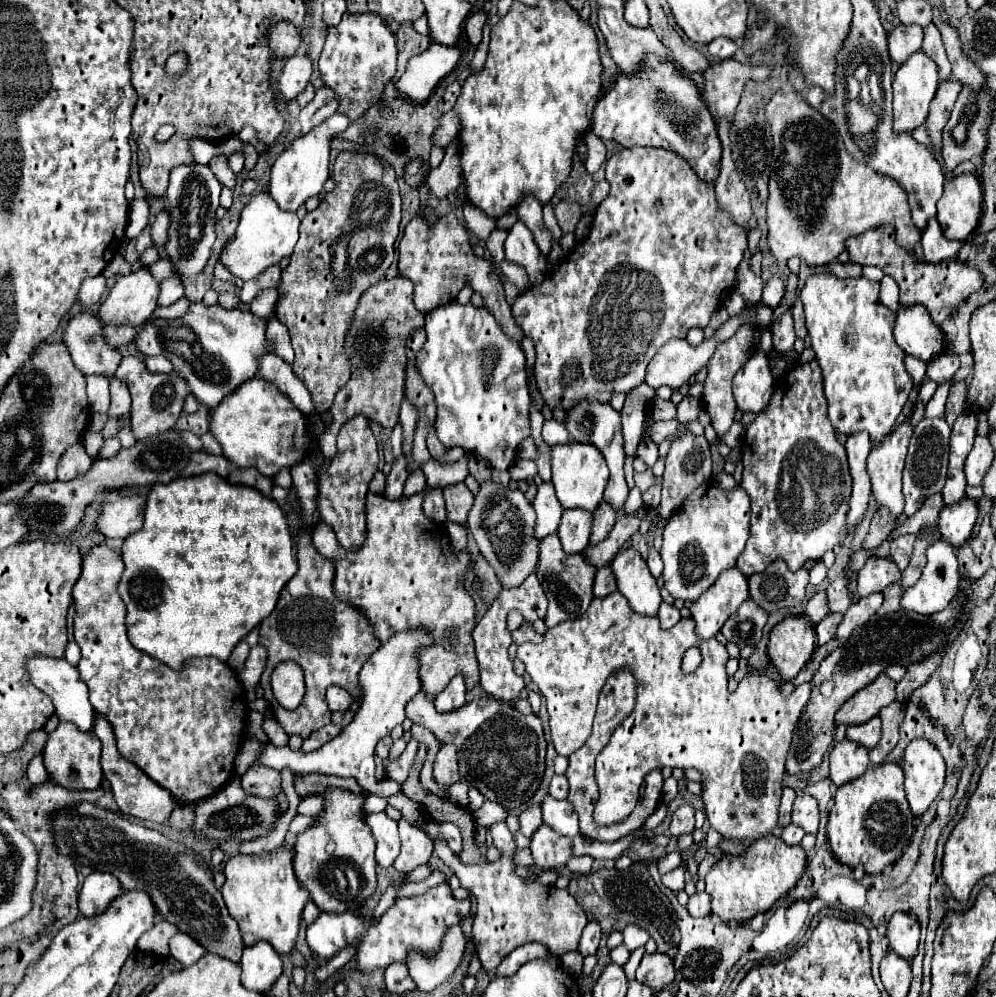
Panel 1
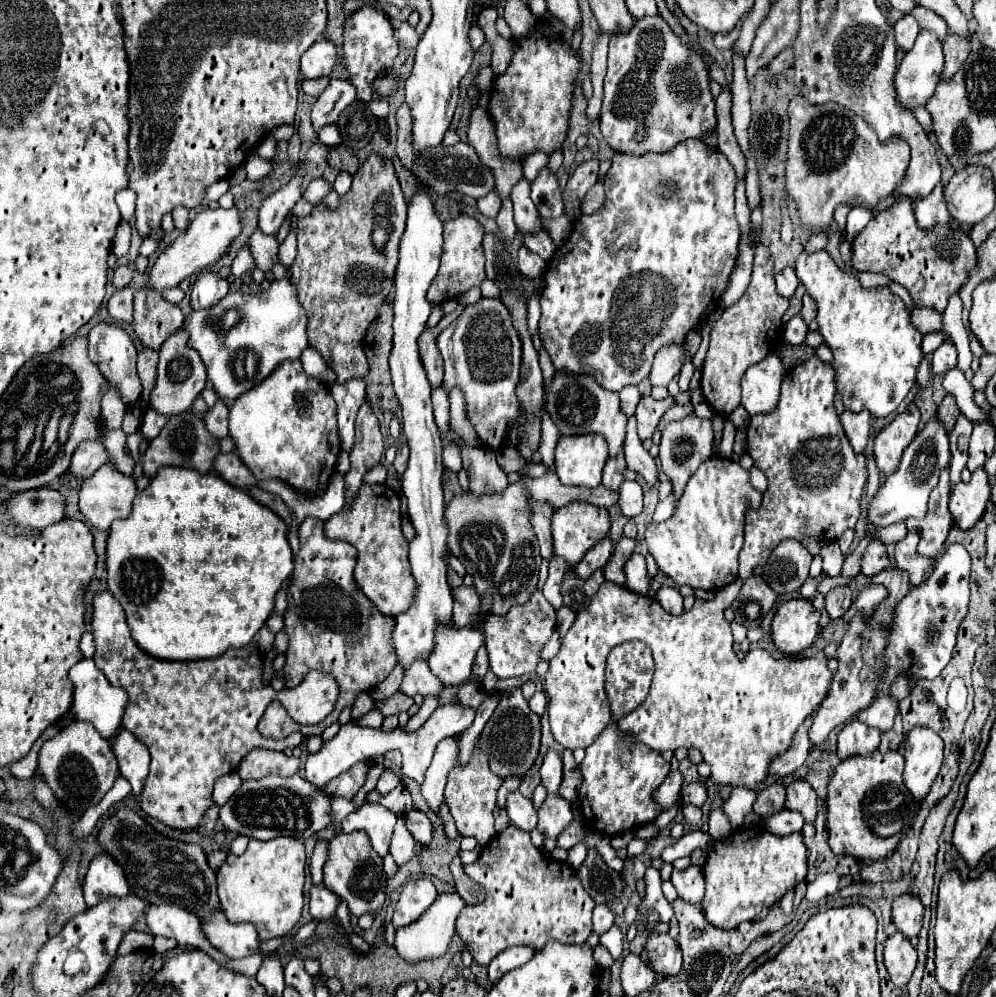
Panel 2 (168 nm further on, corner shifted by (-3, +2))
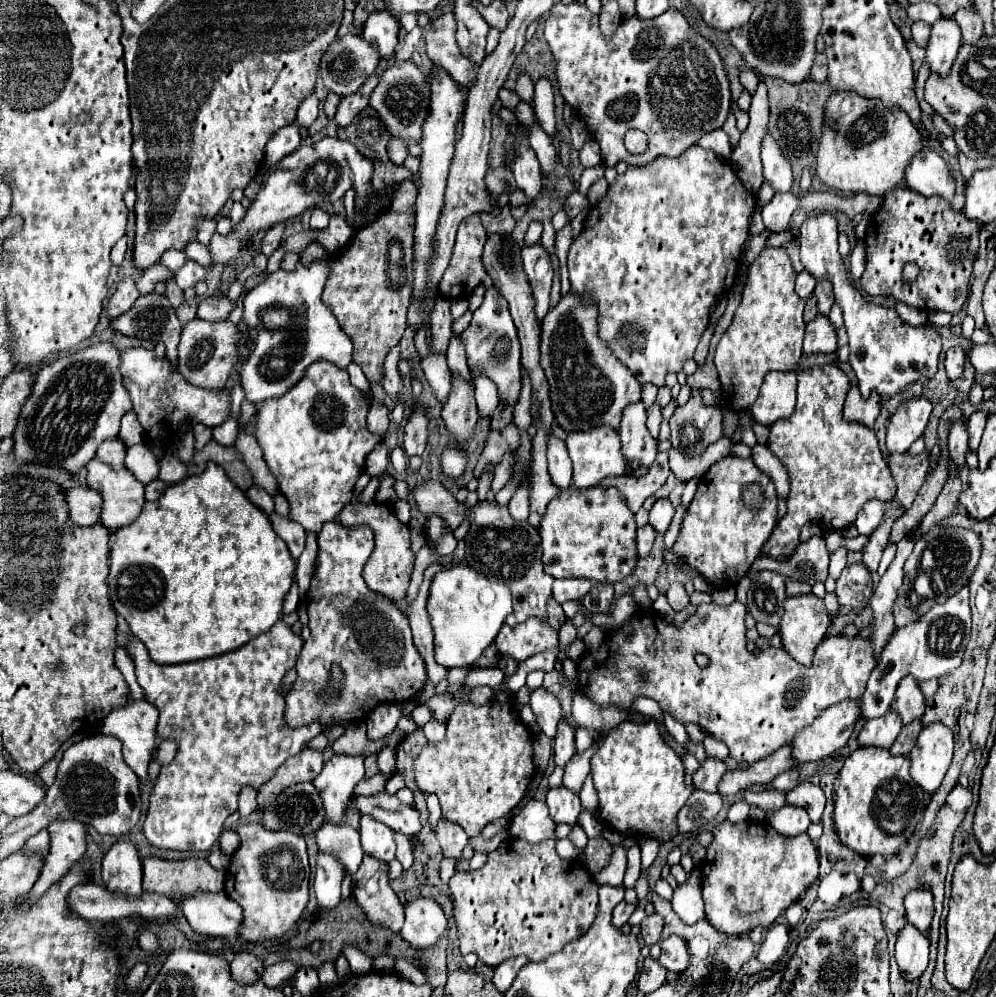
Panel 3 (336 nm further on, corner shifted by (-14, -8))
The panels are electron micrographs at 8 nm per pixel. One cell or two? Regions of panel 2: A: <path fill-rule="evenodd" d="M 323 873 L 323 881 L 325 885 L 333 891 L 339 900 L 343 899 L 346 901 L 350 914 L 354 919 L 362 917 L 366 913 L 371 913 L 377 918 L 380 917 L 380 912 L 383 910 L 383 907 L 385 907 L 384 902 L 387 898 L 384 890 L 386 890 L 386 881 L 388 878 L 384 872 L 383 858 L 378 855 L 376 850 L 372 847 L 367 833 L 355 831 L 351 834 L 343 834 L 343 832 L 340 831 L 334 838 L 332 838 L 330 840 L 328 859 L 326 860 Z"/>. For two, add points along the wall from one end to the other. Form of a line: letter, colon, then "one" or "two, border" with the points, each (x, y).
A: one

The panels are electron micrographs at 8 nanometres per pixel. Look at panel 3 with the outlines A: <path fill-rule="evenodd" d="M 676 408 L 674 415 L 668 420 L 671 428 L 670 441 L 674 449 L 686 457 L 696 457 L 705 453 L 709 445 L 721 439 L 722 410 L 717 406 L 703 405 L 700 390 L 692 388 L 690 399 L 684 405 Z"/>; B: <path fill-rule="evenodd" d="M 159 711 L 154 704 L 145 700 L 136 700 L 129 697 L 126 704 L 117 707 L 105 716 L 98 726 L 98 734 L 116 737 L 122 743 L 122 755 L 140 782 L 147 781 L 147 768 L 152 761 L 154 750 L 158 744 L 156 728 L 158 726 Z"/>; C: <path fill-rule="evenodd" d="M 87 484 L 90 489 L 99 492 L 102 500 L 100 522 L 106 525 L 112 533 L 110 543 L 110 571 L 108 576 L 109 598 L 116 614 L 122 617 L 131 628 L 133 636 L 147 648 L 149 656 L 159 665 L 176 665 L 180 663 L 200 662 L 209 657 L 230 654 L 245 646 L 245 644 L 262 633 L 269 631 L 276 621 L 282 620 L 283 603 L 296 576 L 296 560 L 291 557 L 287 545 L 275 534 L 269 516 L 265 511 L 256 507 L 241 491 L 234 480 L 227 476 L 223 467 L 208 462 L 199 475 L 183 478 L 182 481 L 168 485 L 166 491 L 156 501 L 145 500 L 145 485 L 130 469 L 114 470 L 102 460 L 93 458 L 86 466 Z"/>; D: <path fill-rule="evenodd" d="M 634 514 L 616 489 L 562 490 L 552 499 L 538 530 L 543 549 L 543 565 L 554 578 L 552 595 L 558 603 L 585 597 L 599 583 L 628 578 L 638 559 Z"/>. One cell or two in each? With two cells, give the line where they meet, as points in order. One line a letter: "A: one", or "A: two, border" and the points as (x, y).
A: one
B: one
C: two, border (146, 501), (132, 522), (121, 526), (112, 534)
D: two, border (554, 579), (566, 577), (591, 578), (596, 583)

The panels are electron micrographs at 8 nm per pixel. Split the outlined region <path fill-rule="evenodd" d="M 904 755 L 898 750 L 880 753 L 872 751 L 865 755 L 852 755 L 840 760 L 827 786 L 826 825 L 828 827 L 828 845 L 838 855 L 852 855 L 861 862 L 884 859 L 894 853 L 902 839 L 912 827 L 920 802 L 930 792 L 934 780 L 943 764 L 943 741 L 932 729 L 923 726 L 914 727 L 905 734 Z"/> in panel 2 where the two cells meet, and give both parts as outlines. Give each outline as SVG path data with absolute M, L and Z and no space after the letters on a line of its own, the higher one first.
M914 727L905 734L903 781L918 802L930 792L943 764L943 741L932 729Z
M898 750L880 753L872 751L865 755L852 755L840 760L827 786L826 825L828 827L828 845L838 855L852 855L861 862L884 859L894 853L902 839L912 827L916 813L921 806L910 793L903 781L905 759Z

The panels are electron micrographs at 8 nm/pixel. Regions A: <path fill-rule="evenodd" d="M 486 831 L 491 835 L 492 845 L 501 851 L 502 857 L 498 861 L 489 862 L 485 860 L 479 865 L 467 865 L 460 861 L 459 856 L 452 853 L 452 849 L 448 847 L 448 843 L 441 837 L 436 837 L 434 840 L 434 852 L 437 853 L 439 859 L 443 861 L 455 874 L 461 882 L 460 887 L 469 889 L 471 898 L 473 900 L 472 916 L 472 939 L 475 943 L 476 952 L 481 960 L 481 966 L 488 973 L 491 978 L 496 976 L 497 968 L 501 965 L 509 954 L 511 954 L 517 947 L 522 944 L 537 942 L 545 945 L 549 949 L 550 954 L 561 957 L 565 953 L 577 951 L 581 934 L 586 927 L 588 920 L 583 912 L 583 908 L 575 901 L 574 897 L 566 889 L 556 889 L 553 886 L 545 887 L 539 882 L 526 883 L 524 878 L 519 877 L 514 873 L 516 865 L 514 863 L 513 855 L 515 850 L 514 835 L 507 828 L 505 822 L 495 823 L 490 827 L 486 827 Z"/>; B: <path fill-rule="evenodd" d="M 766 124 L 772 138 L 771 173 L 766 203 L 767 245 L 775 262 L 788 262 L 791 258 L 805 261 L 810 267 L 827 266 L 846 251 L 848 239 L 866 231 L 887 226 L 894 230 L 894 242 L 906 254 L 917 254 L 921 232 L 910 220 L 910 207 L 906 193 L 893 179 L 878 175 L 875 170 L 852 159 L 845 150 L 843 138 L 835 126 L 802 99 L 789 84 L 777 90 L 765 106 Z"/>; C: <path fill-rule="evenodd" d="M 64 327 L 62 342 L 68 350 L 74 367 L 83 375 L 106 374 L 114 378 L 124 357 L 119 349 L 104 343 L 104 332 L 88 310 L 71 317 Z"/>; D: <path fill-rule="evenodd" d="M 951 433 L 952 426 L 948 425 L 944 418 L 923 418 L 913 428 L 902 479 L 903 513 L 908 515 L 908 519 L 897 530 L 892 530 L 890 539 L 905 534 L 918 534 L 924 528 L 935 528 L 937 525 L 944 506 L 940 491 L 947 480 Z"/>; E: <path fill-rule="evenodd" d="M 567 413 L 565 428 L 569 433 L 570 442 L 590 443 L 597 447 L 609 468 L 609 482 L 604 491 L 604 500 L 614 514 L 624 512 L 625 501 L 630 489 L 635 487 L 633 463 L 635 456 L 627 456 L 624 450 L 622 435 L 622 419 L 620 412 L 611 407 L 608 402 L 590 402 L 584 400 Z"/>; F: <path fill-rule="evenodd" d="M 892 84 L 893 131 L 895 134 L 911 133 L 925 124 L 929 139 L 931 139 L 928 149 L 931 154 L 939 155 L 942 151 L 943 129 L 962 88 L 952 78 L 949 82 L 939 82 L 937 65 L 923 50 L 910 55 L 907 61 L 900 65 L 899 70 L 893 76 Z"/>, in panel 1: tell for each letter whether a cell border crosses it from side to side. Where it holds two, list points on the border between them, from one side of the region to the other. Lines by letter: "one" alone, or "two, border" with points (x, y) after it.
A: one
B: one
C: one
D: two, border (939, 492), (931, 494), (908, 517)
E: two, border (626, 455), (622, 465), (622, 472), (624, 481), (630, 488)
F: two, border (940, 82), (936, 93), (929, 103), (925, 123)

